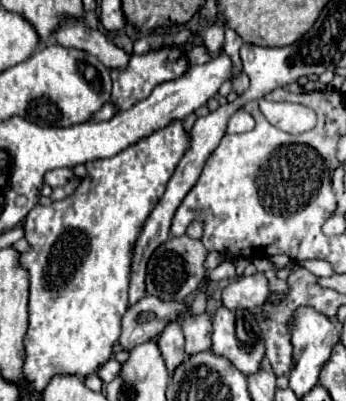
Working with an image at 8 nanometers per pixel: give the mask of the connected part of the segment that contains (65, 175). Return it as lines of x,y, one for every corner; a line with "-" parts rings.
53,169
53,171
49,171
49,173
45,175
45,183
55,189
55,187
65,185
71,177
75,177
73,169

